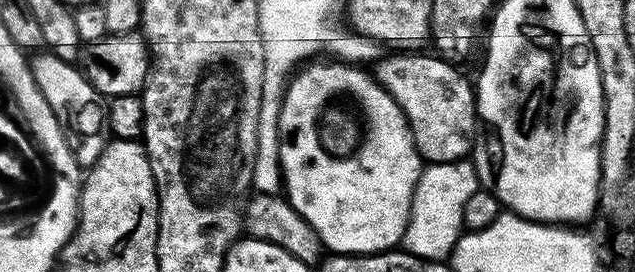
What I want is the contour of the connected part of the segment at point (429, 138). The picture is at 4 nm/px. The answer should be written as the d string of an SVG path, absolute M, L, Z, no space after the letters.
M430 53L387 55L380 58L374 68L374 77L404 112L422 160L437 164L464 160L472 154L479 135L476 94L472 82L459 75L456 66Z

